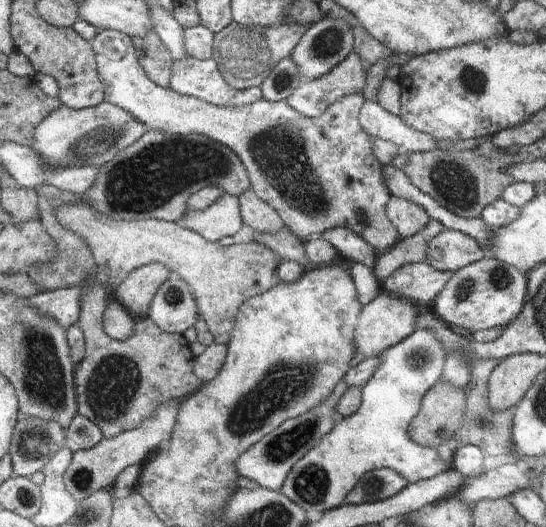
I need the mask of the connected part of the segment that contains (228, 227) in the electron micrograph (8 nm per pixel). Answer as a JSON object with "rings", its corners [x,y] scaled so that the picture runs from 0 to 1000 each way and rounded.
{"rings":[[[410,364],[397,383],[372,398],[341,398],[333,414],[321,423],[366,444],[388,461],[427,448],[445,436],[447,429],[434,374],[416,364]]]}

